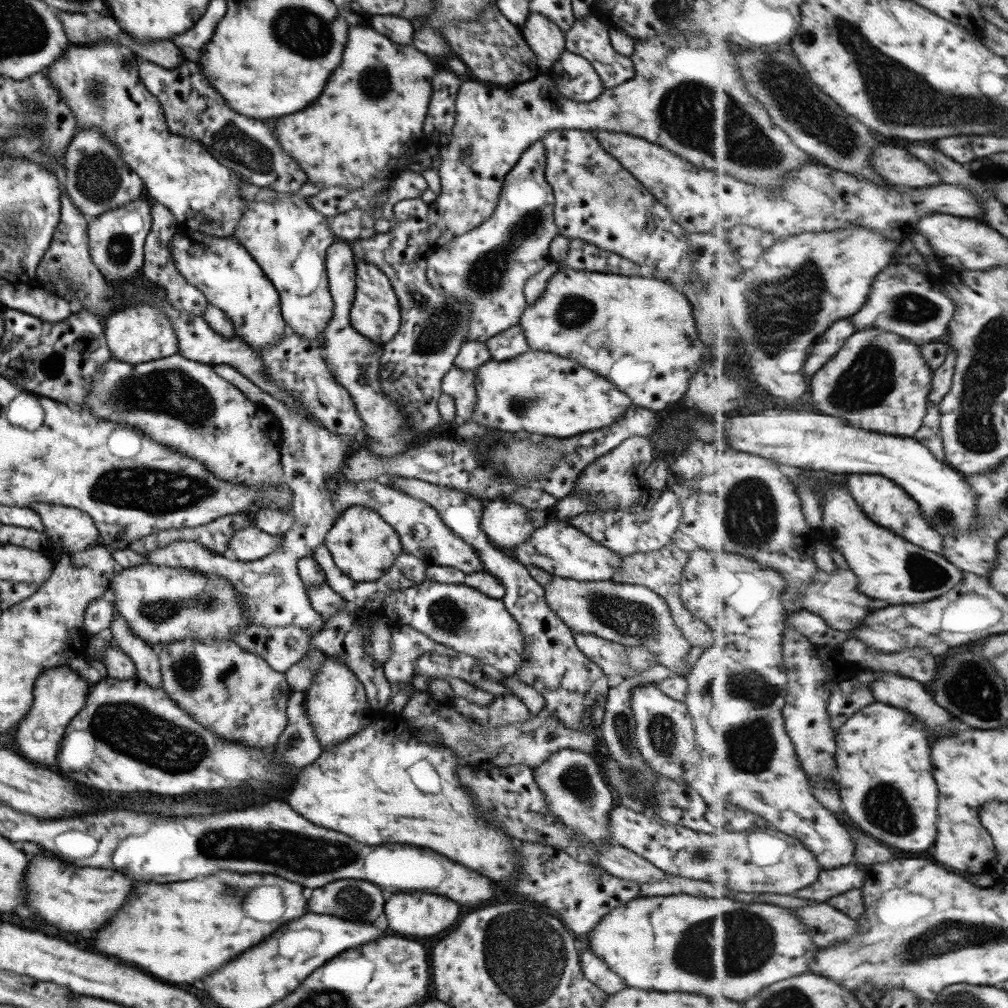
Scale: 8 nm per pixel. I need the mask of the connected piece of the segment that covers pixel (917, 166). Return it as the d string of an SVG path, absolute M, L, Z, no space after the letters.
M881 146L875 150L875 172L883 174L883 178L892 186L905 184L911 188L930 187L940 185L941 178L933 172L927 162L915 158L911 152L895 146Z

